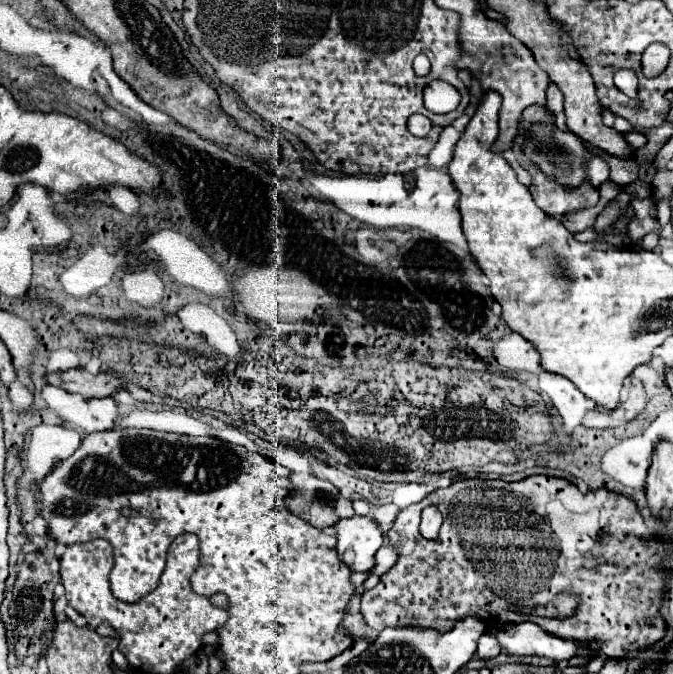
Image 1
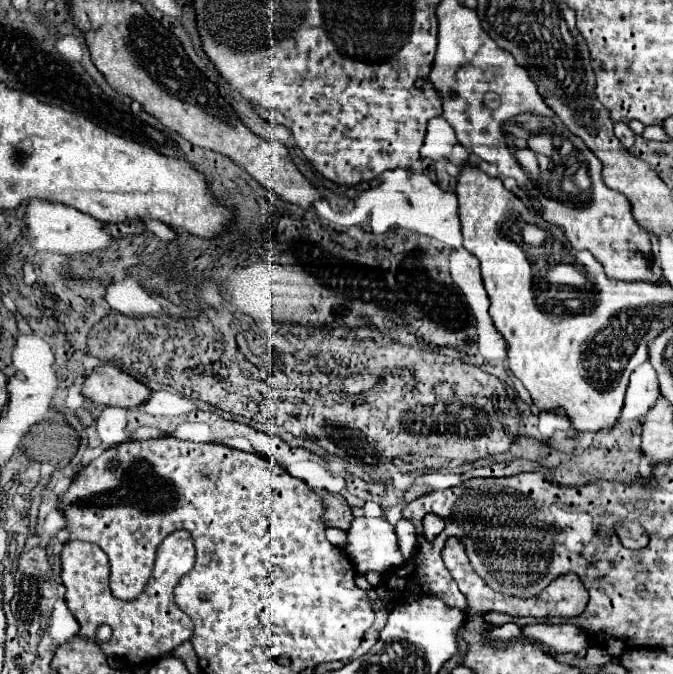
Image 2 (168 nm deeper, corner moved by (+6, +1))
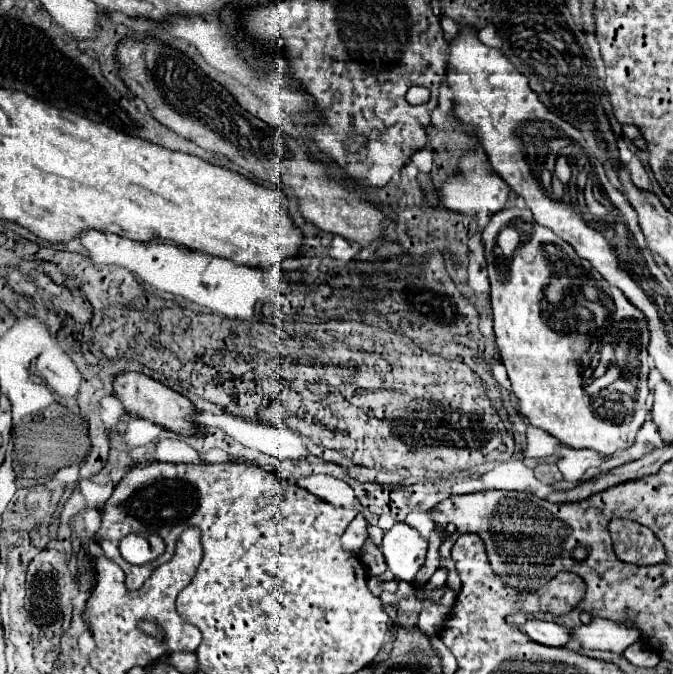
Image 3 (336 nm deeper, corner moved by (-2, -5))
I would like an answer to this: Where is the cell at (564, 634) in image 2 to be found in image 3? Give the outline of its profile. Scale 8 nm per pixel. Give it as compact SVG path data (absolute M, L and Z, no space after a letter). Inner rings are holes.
M592 619L590 625L580 625L572 629L572 639L582 649L602 649L622 655L624 649L636 643L640 633L628 623L614 623L608 619Z

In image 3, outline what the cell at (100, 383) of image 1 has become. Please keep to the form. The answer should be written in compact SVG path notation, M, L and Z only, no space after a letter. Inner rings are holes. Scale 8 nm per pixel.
M130 371L116 375L114 397L124 405L128 415L138 415L142 419L148 419L148 421L162 425L164 429L176 431L180 435L192 435L196 431L194 421L192 421L192 415L196 411L194 405L186 397L182 397L180 393L168 389L166 385L154 381L152 377L146 377L142 373L130 373Z

